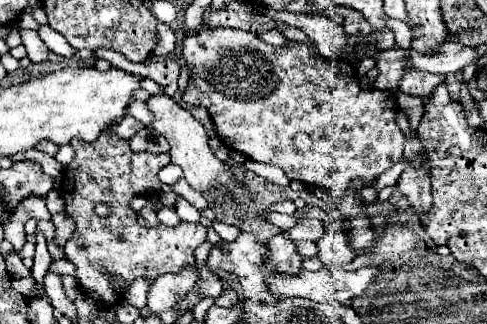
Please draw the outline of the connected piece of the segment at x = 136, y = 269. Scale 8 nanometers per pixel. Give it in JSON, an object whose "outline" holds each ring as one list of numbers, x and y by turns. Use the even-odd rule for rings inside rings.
{"outline":[[110,133,98,137,92,143,72,141,76,151,74,161,65,169,66,183,62,199,66,213,74,217,76,233,74,245,66,245,66,259,76,265,76,279,88,297,110,307,118,303,118,291,110,285,108,275,120,275,126,283,134,283,138,277,156,279,164,273,178,273,182,267,194,263,194,251,206,241,206,227,202,223,180,223,176,227,140,227,136,211,130,207,134,197,160,193,158,171,170,163,170,155,132,153,128,141],[96,203,108,203,110,215,100,219,94,213]]}

